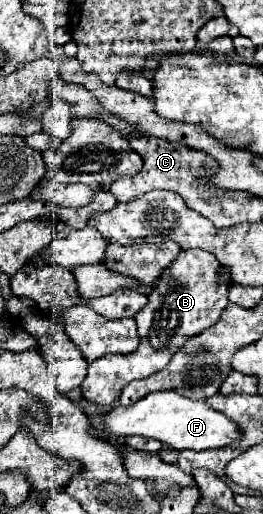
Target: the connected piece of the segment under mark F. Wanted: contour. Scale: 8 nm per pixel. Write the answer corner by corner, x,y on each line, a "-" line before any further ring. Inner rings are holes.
174,390
168,392
152,392
146,398
138,400
130,408
114,408
104,416
104,430
110,436
126,438
126,436
144,436
156,438
166,446
176,450
210,450
224,448
242,438
238,424
234,424
226,414
210,408
204,400
190,400

